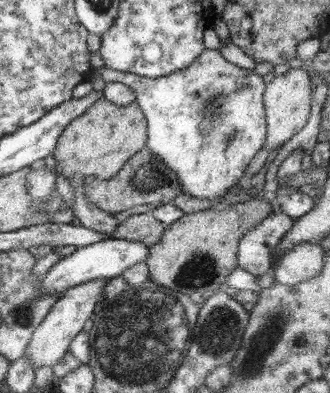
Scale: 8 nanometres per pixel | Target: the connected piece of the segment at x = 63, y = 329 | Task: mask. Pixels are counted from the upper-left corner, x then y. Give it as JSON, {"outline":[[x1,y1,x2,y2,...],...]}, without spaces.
{"outline":[[98,279,83,282,83,285,64,290,54,306,51,307,51,312,47,313,41,324,33,331,31,341,29,341,27,350,22,357,31,360,33,364,37,364,37,368,41,368,41,366,52,367,54,364,57,364,67,354,71,341,82,331,85,321,91,318,92,312,96,310,97,304,104,296,105,283,109,283,109,280]]}

